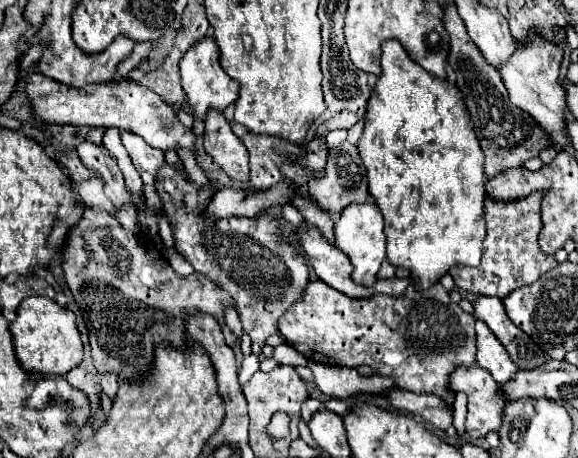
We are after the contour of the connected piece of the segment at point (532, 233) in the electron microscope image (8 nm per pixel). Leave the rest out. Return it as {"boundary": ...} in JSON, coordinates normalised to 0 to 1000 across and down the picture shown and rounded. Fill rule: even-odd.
{"boundary":[[[913,424],[910,432],[882,441],[865,441],[841,428],[837,480],[841,480],[841,515],[837,515],[837,555],[830,581],[827,585],[785,581],[785,590],[779,590],[779,603],[785,607],[796,633],[830,646],[872,651],[886,633],[927,616],[934,598],[965,581],[958,559],[945,559],[938,555],[938,546],[931,546],[931,511],[938,502],[931,424]]]}

